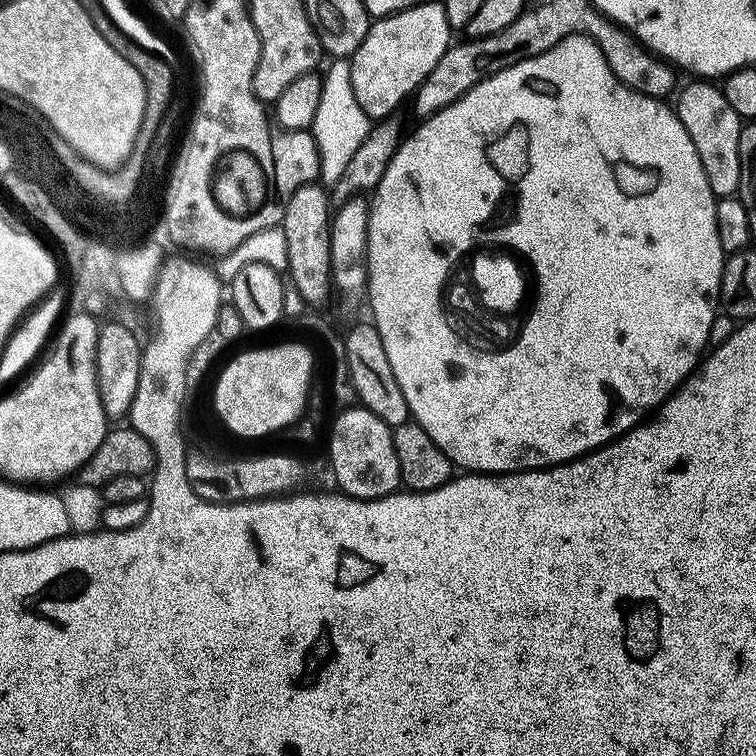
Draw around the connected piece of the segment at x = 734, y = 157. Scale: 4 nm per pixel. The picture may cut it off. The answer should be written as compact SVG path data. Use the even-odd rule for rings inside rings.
M692 82L692 85L681 89L679 96L676 113L698 150L711 192L720 200L735 197L741 184L741 130L744 122L731 109L723 91L713 83Z

